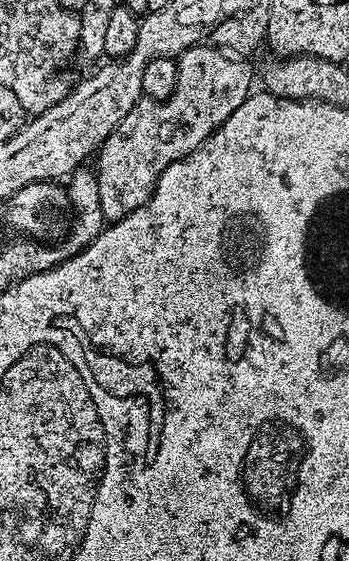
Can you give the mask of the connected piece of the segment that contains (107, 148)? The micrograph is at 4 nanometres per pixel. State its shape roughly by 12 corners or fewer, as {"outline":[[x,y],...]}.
{"outline":[[201,43],[168,98],[141,97],[98,150],[105,222],[152,197],[254,89]]}

